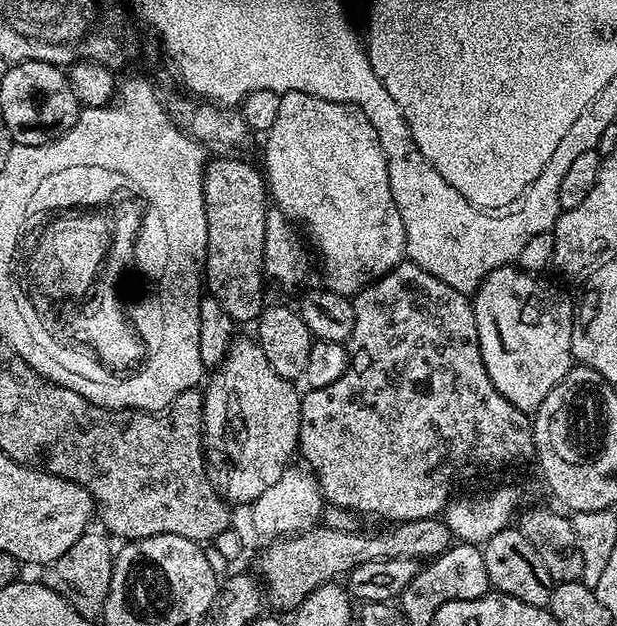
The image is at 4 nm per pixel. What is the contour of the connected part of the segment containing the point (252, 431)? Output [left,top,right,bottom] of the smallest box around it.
[202,339,302,507]

